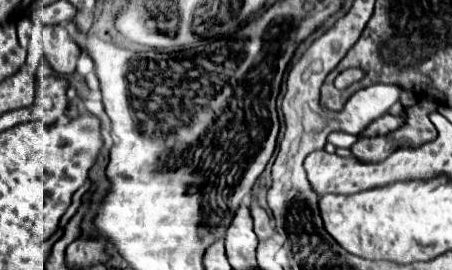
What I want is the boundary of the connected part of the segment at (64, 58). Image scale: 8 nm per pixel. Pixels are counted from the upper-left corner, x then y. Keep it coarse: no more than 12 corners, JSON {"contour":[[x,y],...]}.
{"contour":[[66,25],[44,29],[44,51],[58,75],[76,71],[82,49]]}

